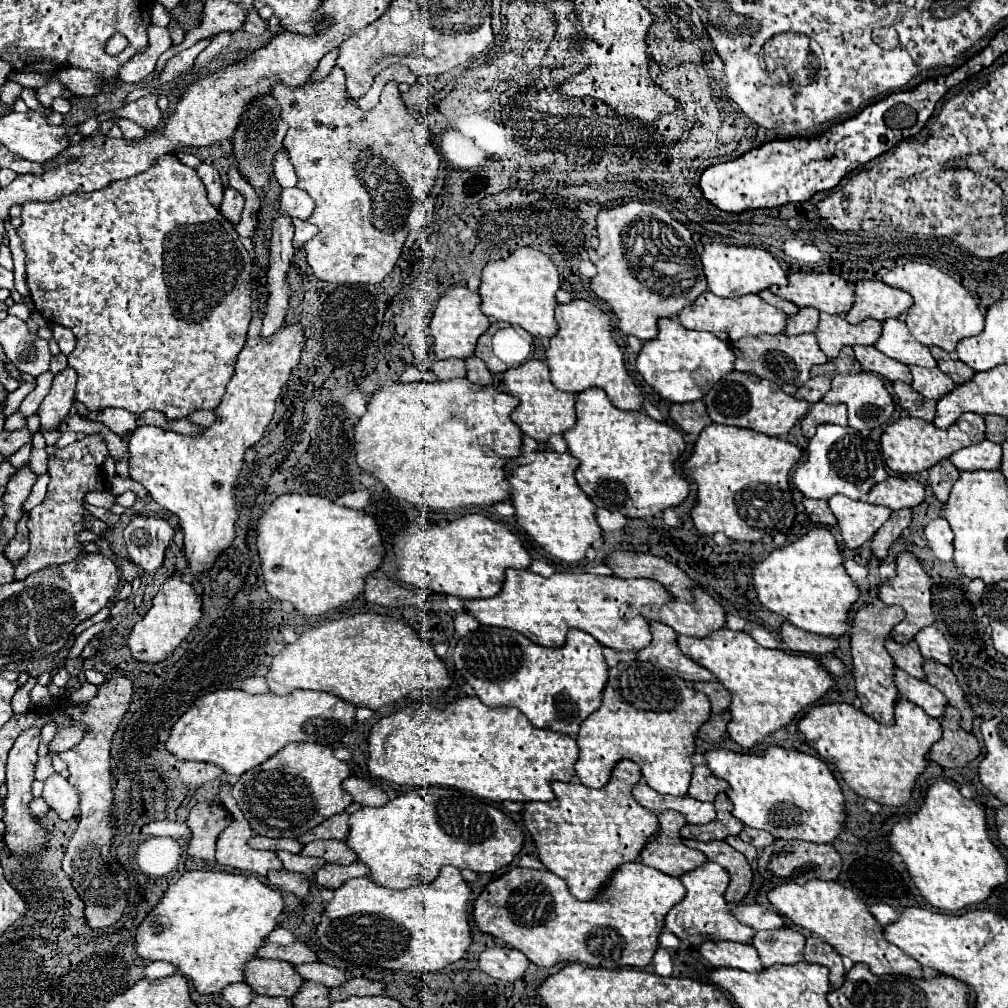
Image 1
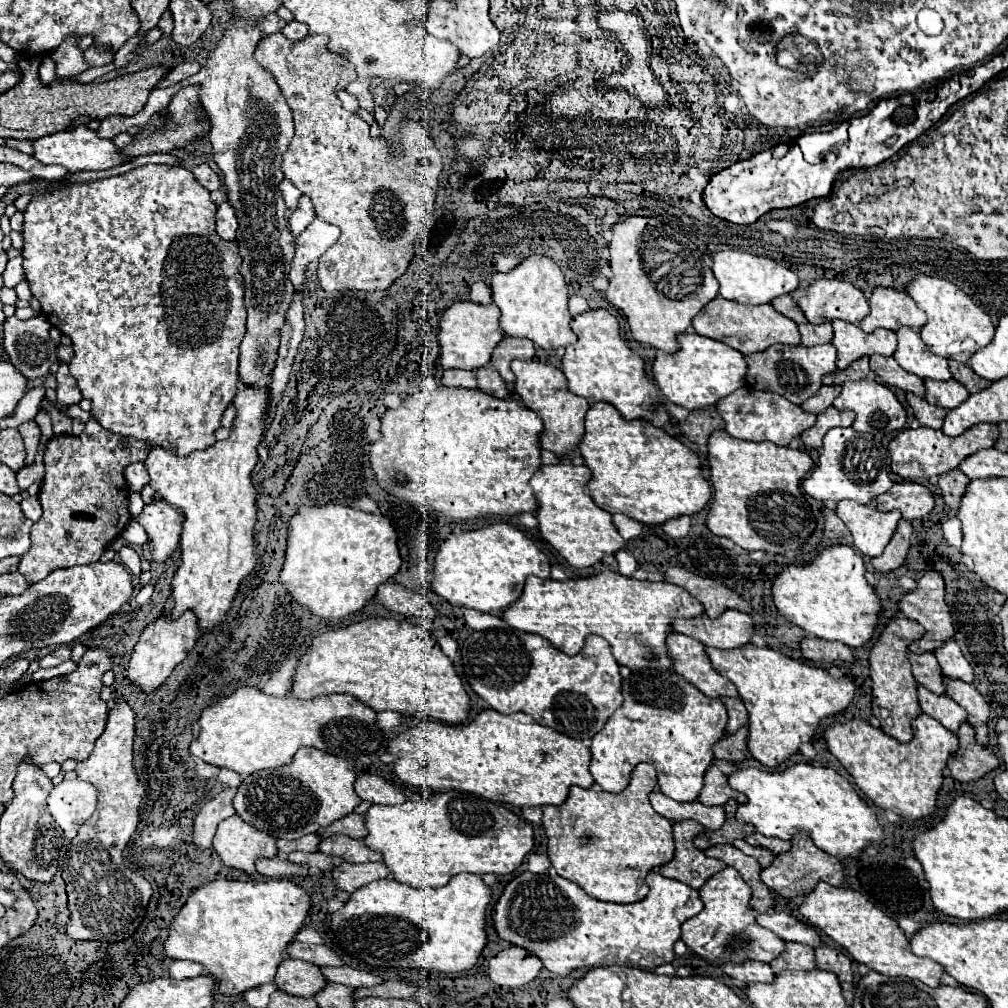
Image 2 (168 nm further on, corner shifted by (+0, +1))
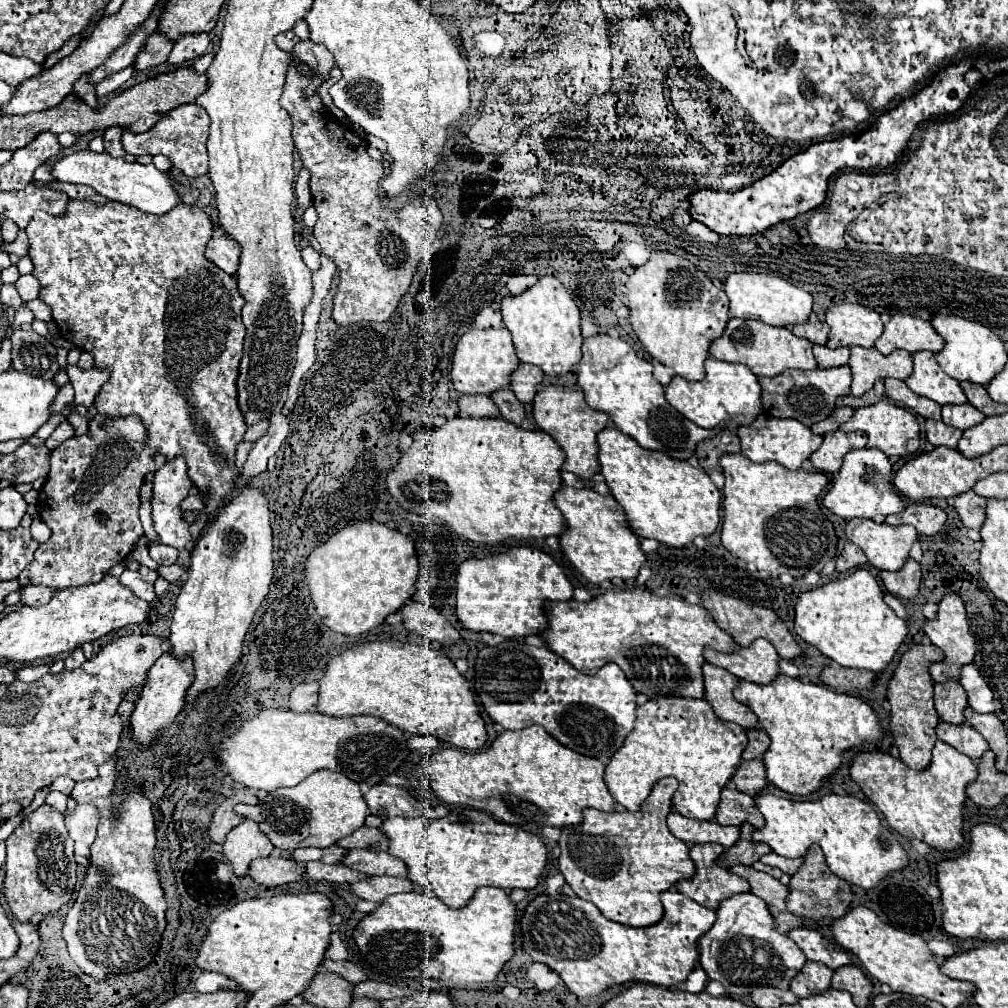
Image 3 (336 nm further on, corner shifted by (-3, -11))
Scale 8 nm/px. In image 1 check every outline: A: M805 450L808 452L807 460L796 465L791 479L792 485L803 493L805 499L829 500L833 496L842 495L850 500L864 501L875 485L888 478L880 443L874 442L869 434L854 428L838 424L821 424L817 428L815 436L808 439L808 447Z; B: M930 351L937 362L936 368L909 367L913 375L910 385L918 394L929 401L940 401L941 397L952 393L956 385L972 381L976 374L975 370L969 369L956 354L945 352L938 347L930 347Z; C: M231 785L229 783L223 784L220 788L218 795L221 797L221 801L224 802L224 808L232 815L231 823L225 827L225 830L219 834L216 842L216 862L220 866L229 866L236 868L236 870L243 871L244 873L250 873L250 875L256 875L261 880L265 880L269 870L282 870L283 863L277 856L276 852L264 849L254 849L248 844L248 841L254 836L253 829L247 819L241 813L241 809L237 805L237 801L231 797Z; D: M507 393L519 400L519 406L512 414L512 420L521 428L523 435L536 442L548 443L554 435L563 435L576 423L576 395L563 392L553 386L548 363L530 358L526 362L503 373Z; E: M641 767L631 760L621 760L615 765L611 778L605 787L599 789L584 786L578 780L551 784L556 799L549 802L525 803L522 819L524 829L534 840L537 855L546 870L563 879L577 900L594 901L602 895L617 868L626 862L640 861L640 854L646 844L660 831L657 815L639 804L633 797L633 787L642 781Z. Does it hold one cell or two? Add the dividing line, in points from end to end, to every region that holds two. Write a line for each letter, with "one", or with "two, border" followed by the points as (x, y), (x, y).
A: one
B: two, border (936, 368), (938, 367), (956, 384)
C: one
D: one
E: one

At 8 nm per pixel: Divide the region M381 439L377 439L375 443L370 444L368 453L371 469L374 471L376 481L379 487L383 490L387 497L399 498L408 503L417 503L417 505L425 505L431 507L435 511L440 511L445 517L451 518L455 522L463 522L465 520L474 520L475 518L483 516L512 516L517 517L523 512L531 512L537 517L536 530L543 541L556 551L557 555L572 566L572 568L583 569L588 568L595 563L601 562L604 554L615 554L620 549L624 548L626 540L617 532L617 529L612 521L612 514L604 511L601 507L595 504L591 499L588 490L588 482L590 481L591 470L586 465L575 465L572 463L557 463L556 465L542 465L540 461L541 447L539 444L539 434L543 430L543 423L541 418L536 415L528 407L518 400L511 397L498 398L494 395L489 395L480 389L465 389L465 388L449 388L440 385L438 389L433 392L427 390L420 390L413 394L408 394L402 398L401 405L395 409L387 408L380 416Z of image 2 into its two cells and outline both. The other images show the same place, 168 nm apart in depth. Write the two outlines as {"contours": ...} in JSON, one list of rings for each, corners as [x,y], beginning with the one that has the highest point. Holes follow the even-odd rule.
{"contours":[[[[440,385],[433,392],[422,389],[419,392],[404,396],[399,407],[395,407],[395,409],[387,408],[380,416],[380,419],[381,426],[379,431],[381,432],[381,439],[377,439],[375,443],[370,444],[368,457],[379,487],[385,495],[389,493],[387,497],[399,498],[409,501],[408,503],[431,507],[431,509],[440,511],[442,515],[451,518],[455,522],[474,520],[483,516],[504,515],[516,518],[518,514],[527,511],[534,514],[535,508],[537,508],[537,498],[529,485],[529,480],[531,480],[531,476],[536,474],[539,467],[542,467],[539,434],[543,430],[543,423],[541,418],[528,407],[524,407],[522,402],[511,397],[494,397],[494,395],[489,395],[480,389],[449,388]]],[[[557,463],[542,465],[531,476],[529,485],[537,498],[536,530],[543,541],[556,551],[557,555],[572,568],[588,568],[601,562],[604,554],[615,554],[624,548],[626,540],[617,532],[612,514],[604,511],[591,499],[588,490],[591,470],[586,465]]]]}

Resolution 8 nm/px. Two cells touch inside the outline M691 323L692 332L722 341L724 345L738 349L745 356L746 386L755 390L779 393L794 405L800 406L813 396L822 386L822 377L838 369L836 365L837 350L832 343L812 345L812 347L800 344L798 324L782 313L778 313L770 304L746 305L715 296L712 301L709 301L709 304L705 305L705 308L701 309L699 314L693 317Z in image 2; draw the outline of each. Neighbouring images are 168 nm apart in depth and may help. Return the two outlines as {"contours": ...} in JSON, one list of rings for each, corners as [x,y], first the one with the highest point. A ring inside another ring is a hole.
{"contours":[[[[715,296],[699,314],[693,317],[691,323],[692,332],[722,341],[724,345],[738,349],[744,356],[764,352],[764,349],[774,344],[800,344],[798,324],[782,313],[778,313],[770,304],[746,305]]],[[[832,343],[812,345],[774,344],[764,352],[745,356],[747,363],[746,386],[763,391],[779,393],[794,405],[801,405],[822,386],[822,377],[838,369],[837,350]]]]}

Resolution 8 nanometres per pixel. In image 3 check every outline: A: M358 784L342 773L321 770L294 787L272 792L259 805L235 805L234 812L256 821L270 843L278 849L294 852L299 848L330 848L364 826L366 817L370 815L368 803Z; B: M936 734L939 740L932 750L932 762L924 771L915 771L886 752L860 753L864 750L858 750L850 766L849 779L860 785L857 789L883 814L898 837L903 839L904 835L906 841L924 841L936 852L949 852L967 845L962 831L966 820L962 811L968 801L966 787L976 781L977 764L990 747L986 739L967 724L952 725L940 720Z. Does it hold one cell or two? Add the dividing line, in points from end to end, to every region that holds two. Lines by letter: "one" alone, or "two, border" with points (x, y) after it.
A: one
B: two, border (939, 740), (943, 740), (969, 756), (976, 764)

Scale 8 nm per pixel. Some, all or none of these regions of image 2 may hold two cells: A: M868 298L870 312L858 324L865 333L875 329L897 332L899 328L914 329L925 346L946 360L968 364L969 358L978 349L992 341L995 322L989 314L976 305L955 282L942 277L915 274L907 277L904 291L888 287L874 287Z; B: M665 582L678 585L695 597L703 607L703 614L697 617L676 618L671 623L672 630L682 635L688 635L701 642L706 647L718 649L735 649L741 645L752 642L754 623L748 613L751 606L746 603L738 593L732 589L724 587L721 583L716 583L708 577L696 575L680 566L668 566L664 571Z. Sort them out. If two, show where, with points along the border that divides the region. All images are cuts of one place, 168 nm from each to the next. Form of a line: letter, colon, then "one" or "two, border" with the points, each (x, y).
A: two, border (903, 292), (924, 312), (925, 321), (918, 331)
B: two, border (703, 612), (711, 618), (714, 618), (727, 608), (737, 608), (747, 613)

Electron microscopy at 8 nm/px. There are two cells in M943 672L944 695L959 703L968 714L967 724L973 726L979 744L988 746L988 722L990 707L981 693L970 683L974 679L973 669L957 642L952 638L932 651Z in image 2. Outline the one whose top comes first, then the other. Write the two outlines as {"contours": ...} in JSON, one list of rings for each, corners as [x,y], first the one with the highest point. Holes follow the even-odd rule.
{"contours":[[[[952,638],[945,641],[932,651],[939,662],[943,676],[971,683],[974,679],[973,669],[957,642]]],[[[944,676],[942,684],[945,688],[944,695],[959,703],[967,712],[968,720],[966,720],[966,723],[973,726],[978,743],[988,746],[988,722],[990,719],[988,702],[977,689],[974,689],[970,683],[965,683],[965,681]]]]}

